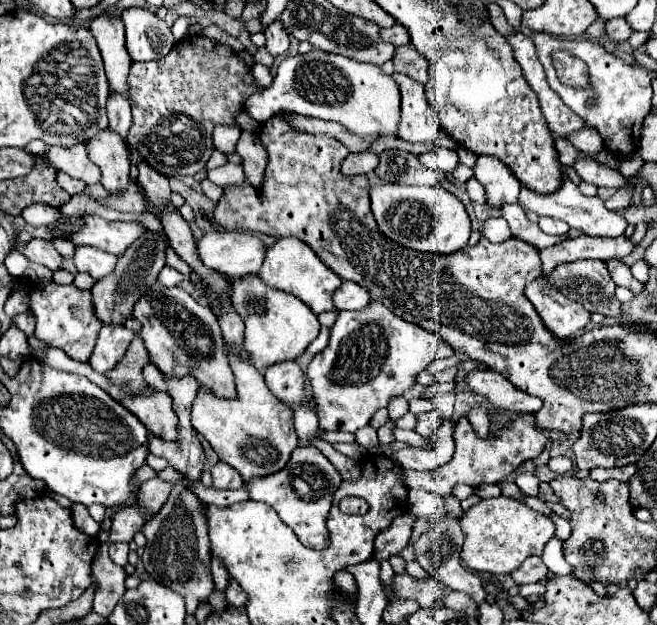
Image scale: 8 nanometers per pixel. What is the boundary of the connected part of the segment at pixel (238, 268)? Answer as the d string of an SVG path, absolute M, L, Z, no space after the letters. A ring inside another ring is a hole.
M215 231L203 235L203 239L197 243L197 251L203 265L227 277L243 277L259 271L267 247L251 233Z

